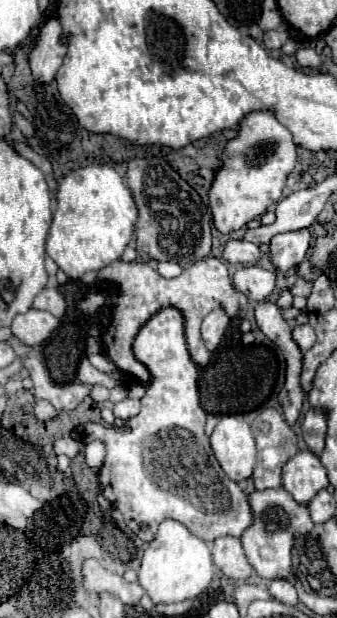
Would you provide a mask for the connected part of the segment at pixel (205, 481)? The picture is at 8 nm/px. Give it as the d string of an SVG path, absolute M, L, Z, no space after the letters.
M163 308L163 310L159 310L155 316L151 316L149 322L139 330L139 334L137 334L137 338L135 338L135 342L133 342L133 354L135 354L137 360L143 362L143 364L147 366L147 370L151 372L151 382L149 382L149 386L147 386L145 396L141 398L141 412L139 412L135 418L131 418L121 430L115 430L115 428L109 428L109 426L105 428L103 424L87 424L87 428L85 428L87 442L91 442L91 440L101 440L101 442L107 446L107 456L105 456L103 468L101 468L101 472L99 472L105 498L111 502L111 506L115 506L115 508L123 514L125 524L127 524L127 526L131 528L131 532L137 534L143 542L151 542L151 540L155 538L155 534L157 534L159 524L161 524L163 520L167 520L167 518L177 520L177 522L181 522L183 526L187 526L187 528L189 528L197 538L201 538L203 542L213 542L213 540L223 538L223 536L241 538L241 534L253 524L253 510L251 510L251 506L249 506L247 494L245 494L245 492L239 488L239 484L233 482L233 480L221 470L221 466L217 464L217 460L215 460L215 456L213 456L213 450L211 450L211 446L209 446L209 438L205 436L205 416L207 416L207 414L205 414L205 410L203 410L201 404L199 404L199 388L197 388L199 370L197 370L195 362L191 360L189 350L187 350L185 318L183 318L183 314L181 314L177 308Z

